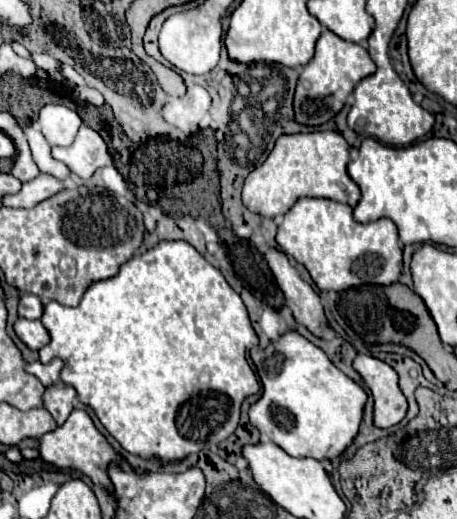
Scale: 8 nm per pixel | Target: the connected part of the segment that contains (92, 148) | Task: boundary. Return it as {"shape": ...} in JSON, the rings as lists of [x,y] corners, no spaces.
{"shape":[[[86,125],[80,127],[70,147],[54,147],[52,157],[66,163],[82,179],[90,179],[96,169],[114,163],[104,139]]]}

